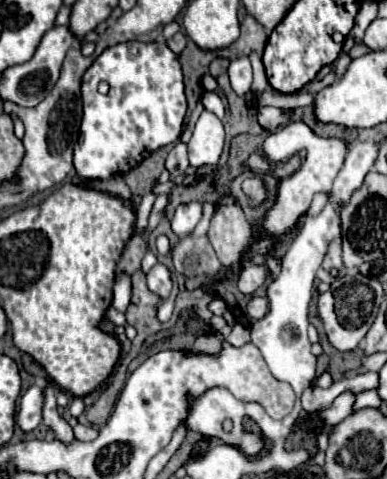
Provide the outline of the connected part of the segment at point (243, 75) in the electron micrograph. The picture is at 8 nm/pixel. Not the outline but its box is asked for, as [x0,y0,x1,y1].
[227,56,253,96]

